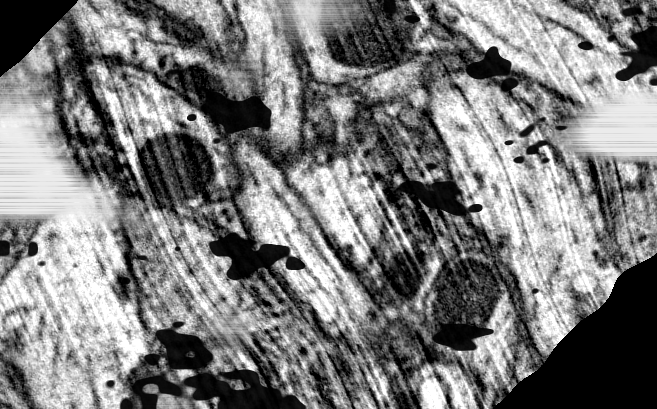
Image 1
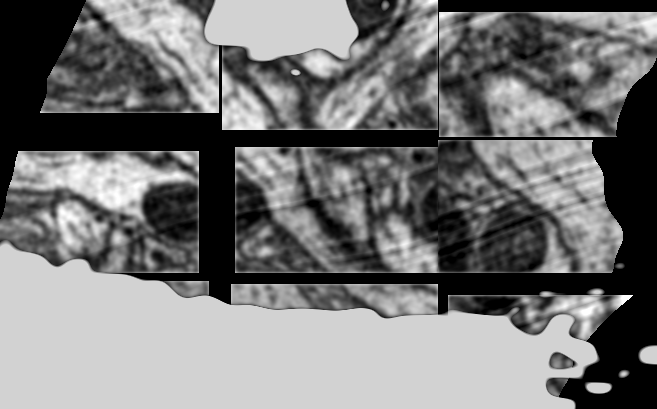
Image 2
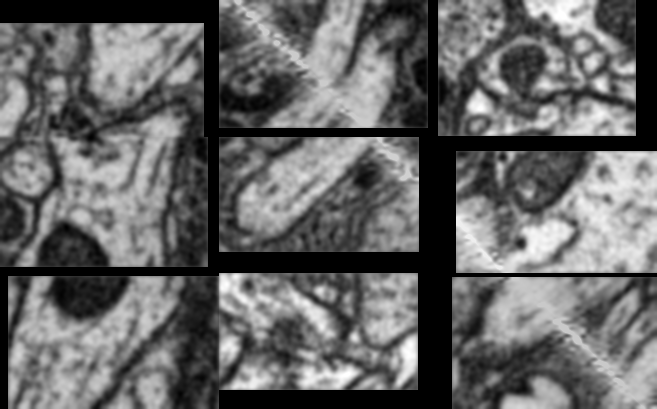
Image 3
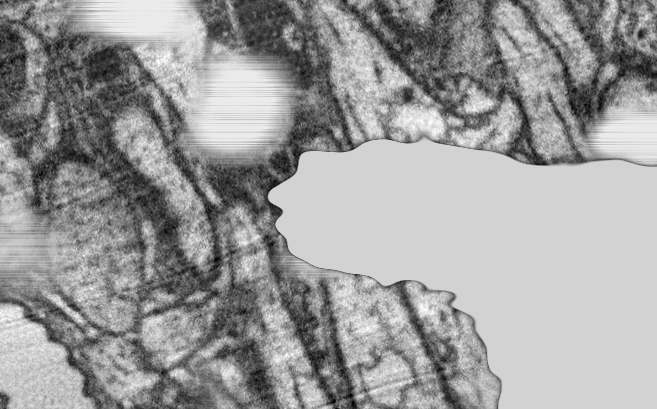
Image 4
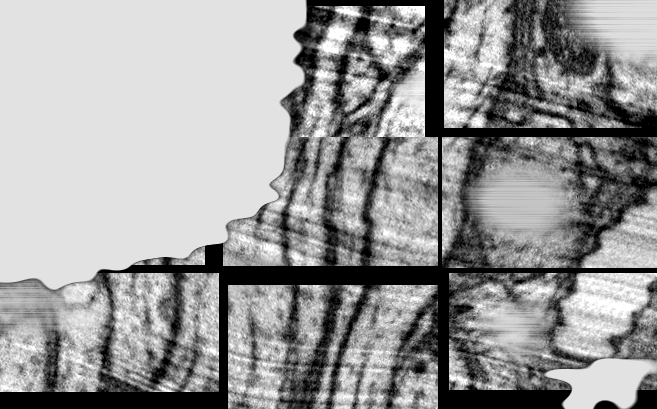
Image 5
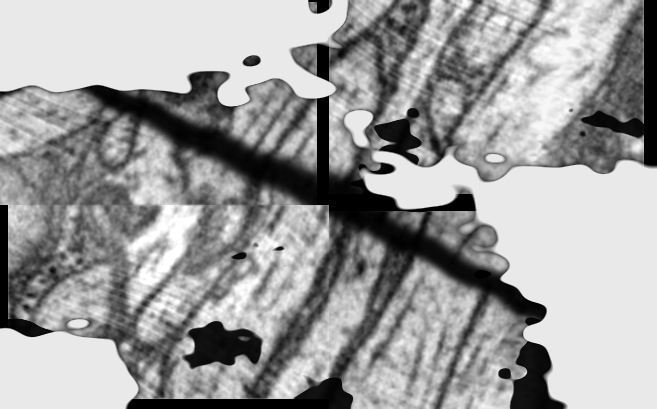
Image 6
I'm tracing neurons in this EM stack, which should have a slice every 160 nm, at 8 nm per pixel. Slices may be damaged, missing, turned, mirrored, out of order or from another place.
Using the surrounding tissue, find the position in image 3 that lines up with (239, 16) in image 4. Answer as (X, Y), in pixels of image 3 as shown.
(305, 36)

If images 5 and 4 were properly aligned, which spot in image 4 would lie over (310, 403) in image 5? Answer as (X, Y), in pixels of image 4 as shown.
(313, 379)

